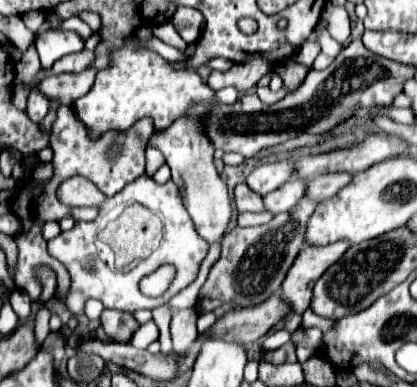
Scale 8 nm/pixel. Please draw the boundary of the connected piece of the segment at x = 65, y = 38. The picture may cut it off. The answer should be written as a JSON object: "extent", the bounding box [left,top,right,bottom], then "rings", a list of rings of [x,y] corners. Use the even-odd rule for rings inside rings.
{"extent":[36,31,85,68],"rings":[[[45,31],[36,39],[36,49],[43,68],[50,68],[67,53],[77,53],[85,47],[85,41],[74,31]]]}

